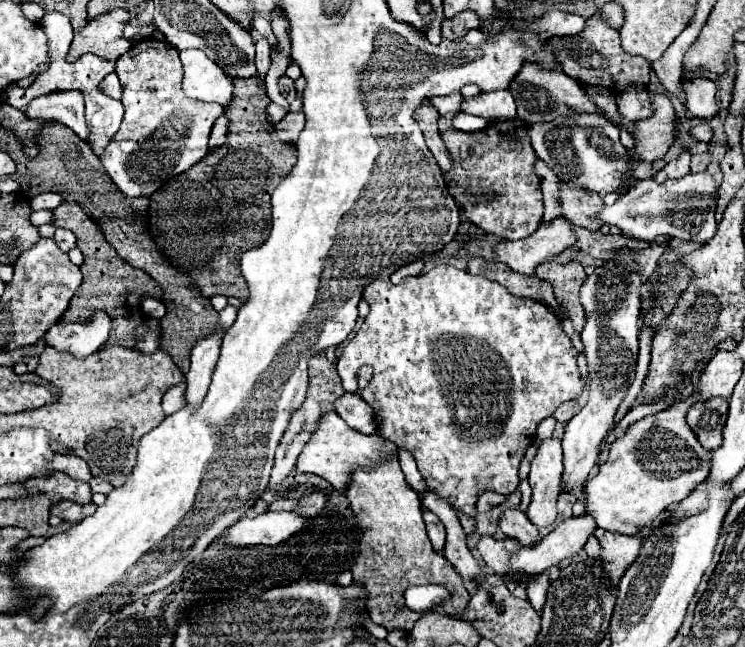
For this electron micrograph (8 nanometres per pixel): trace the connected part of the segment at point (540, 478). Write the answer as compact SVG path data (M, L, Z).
M545 439L531 461L529 485L533 489L531 503L527 507L527 519L535 527L549 527L557 519L557 497L561 493L561 441Z

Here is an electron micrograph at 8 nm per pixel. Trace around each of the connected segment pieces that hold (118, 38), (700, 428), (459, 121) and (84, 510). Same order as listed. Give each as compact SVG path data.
M113 9L89 19L81 31L75 31L67 61L77 61L85 53L95 53L105 61L117 61L131 47L131 41L123 37L123 29L129 21L131 13L125 9Z
M713 397L691 405L687 421L703 447L717 449L723 443L723 425L727 421L727 409L729 409L727 397Z
M459 113L459 115L455 117L455 127L457 127L459 131L479 131L479 129L491 127L491 121L489 121L489 119L483 119L483 117Z
M63 501L61 505L59 505L59 503L53 505L51 515L57 515L59 519L63 519L63 521L67 521L67 523L79 523L79 521L83 521L87 515L91 515L95 509L97 509L95 503L77 505L77 503L71 503L71 501L69 501L69 503Z

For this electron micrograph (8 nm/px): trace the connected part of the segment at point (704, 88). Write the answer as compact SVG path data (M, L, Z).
M689 75L681 81L685 93L685 107L693 117L713 117L717 113L715 91L717 85L701 75Z

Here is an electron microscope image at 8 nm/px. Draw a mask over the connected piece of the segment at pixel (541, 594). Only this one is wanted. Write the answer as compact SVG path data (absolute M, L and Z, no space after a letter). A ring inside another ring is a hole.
M537 575L537 581L533 581L531 585L527 585L527 597L531 607L541 613L543 605L545 605L545 595L547 595L547 587L549 587L549 579L547 575Z

